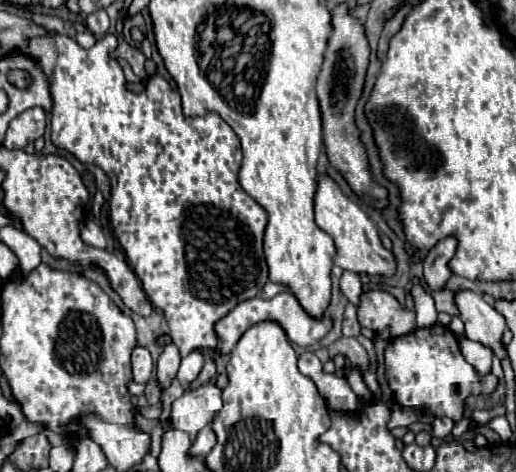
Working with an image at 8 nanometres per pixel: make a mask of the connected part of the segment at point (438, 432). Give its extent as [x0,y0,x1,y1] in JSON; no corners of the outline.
[431,418,453,438]

